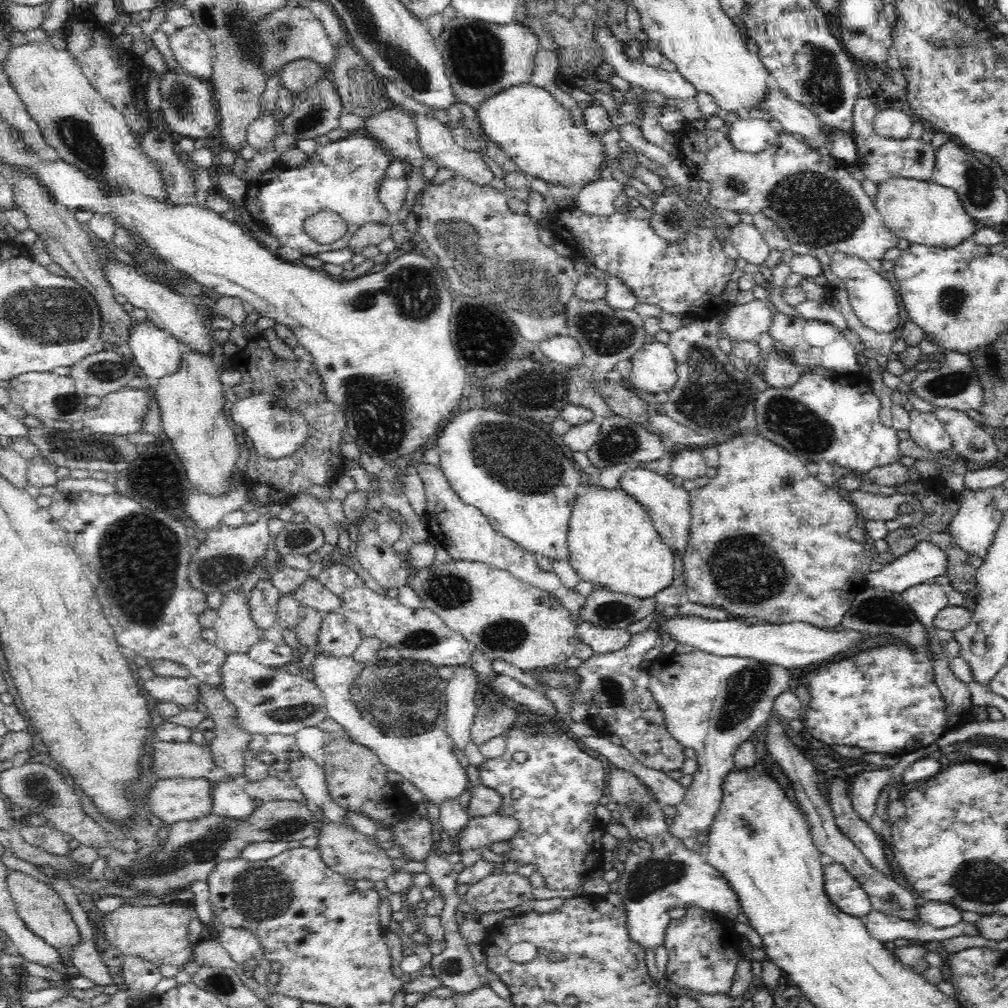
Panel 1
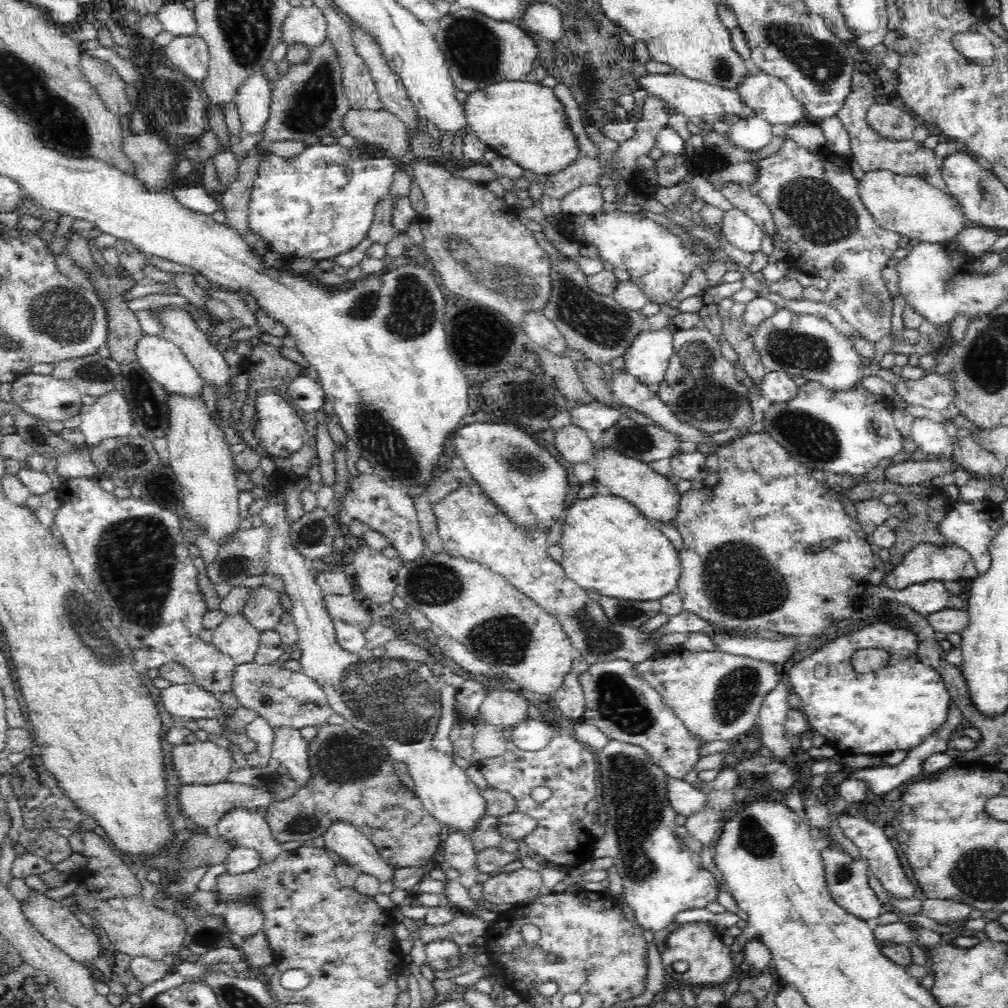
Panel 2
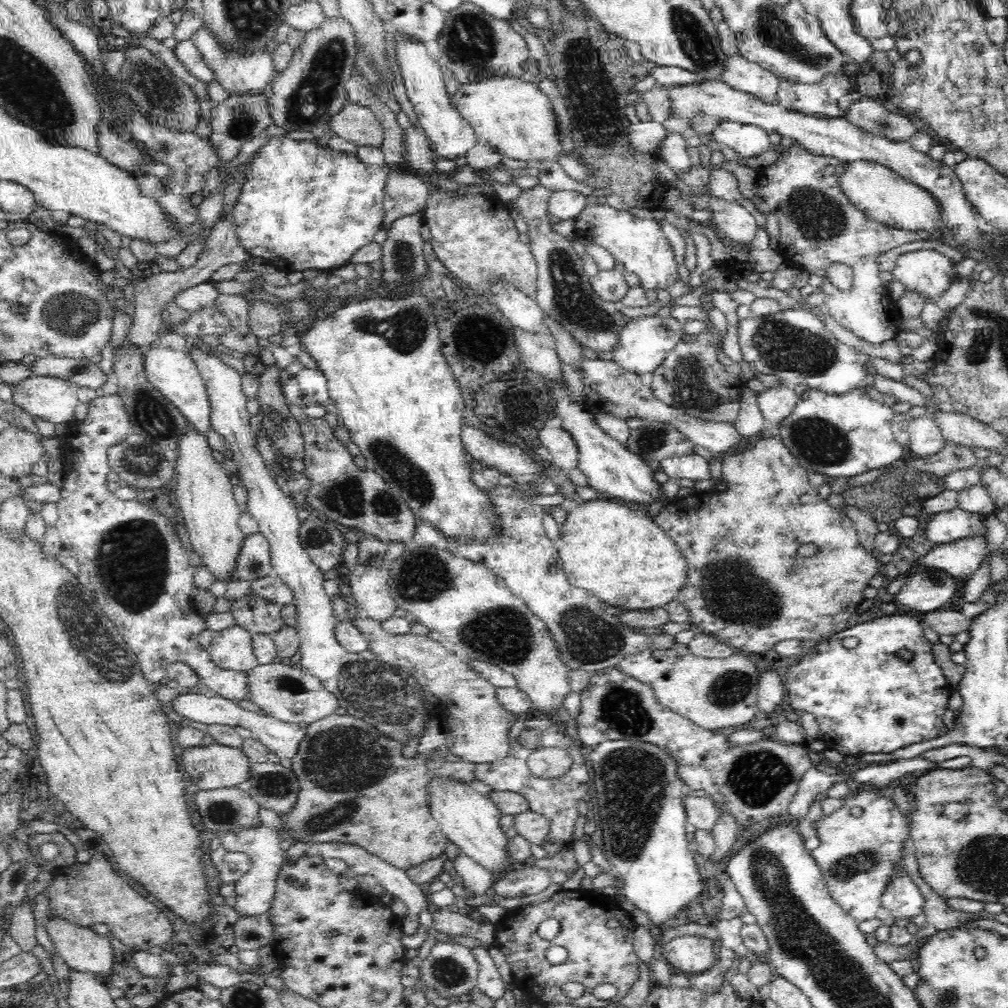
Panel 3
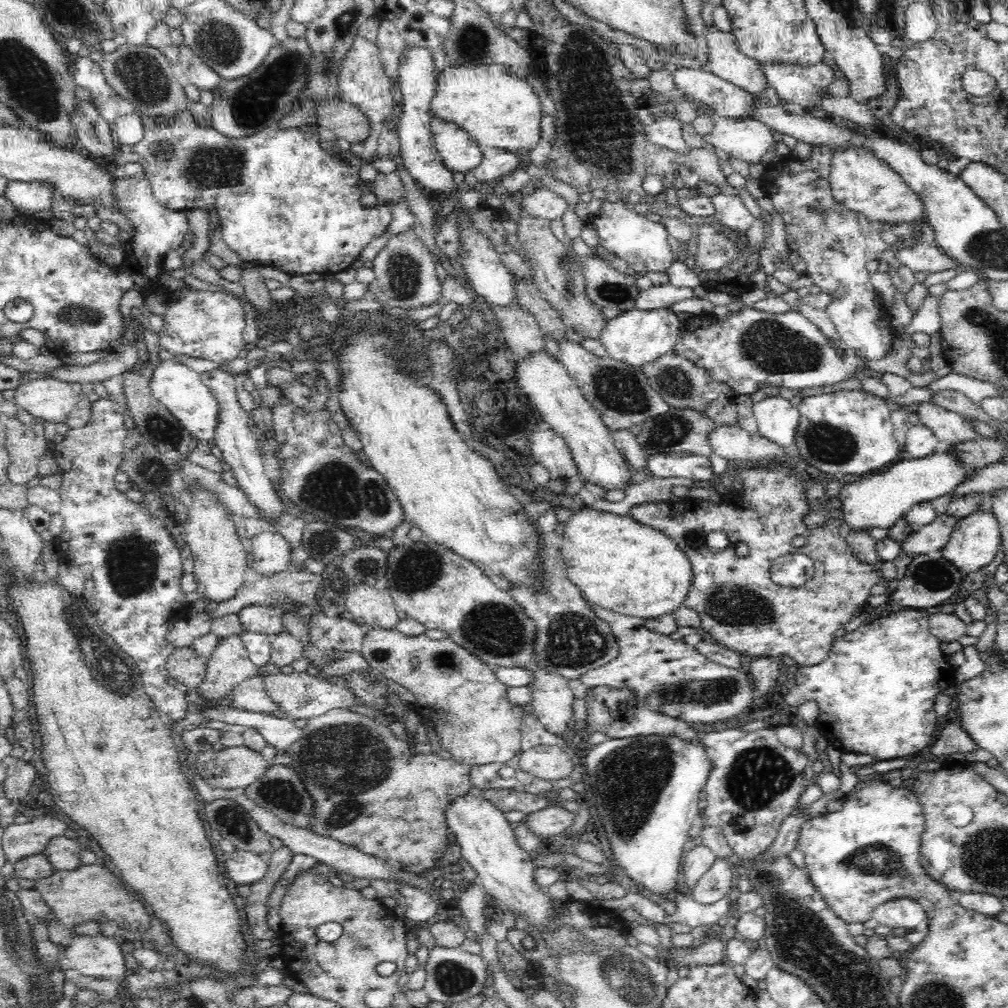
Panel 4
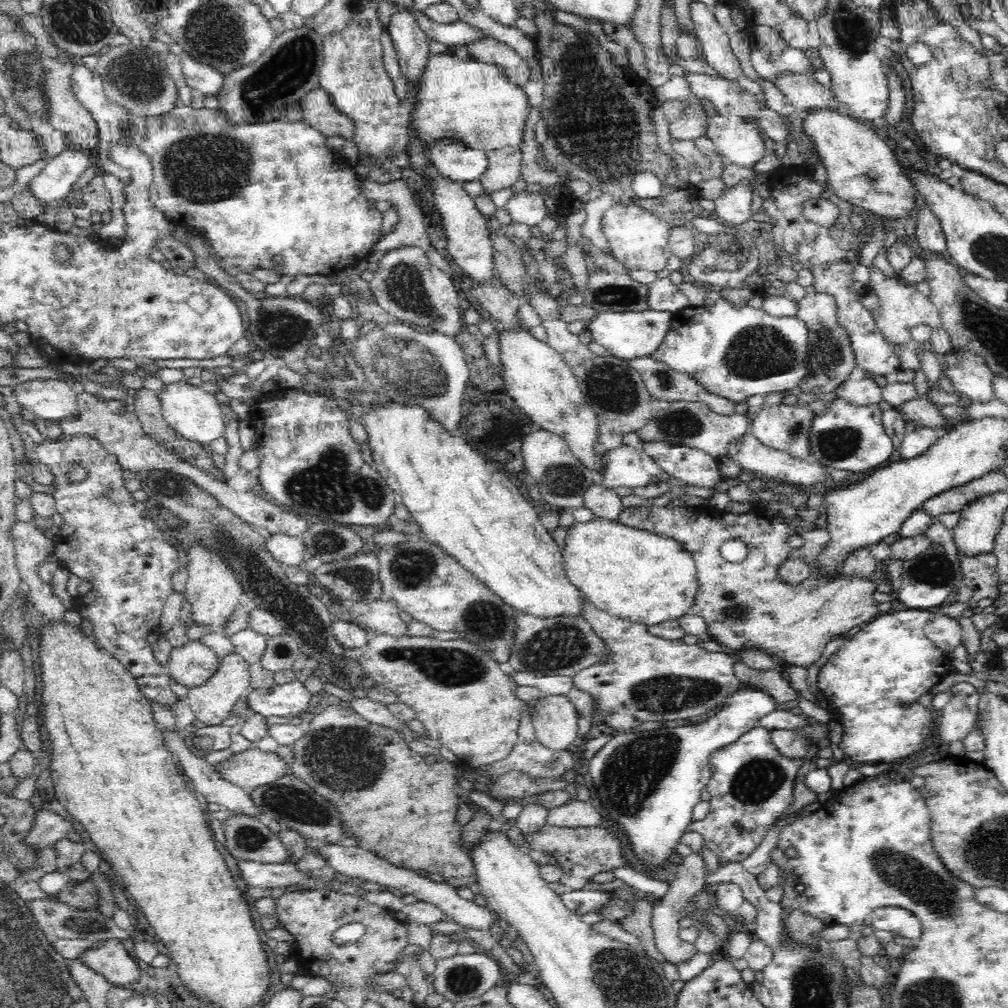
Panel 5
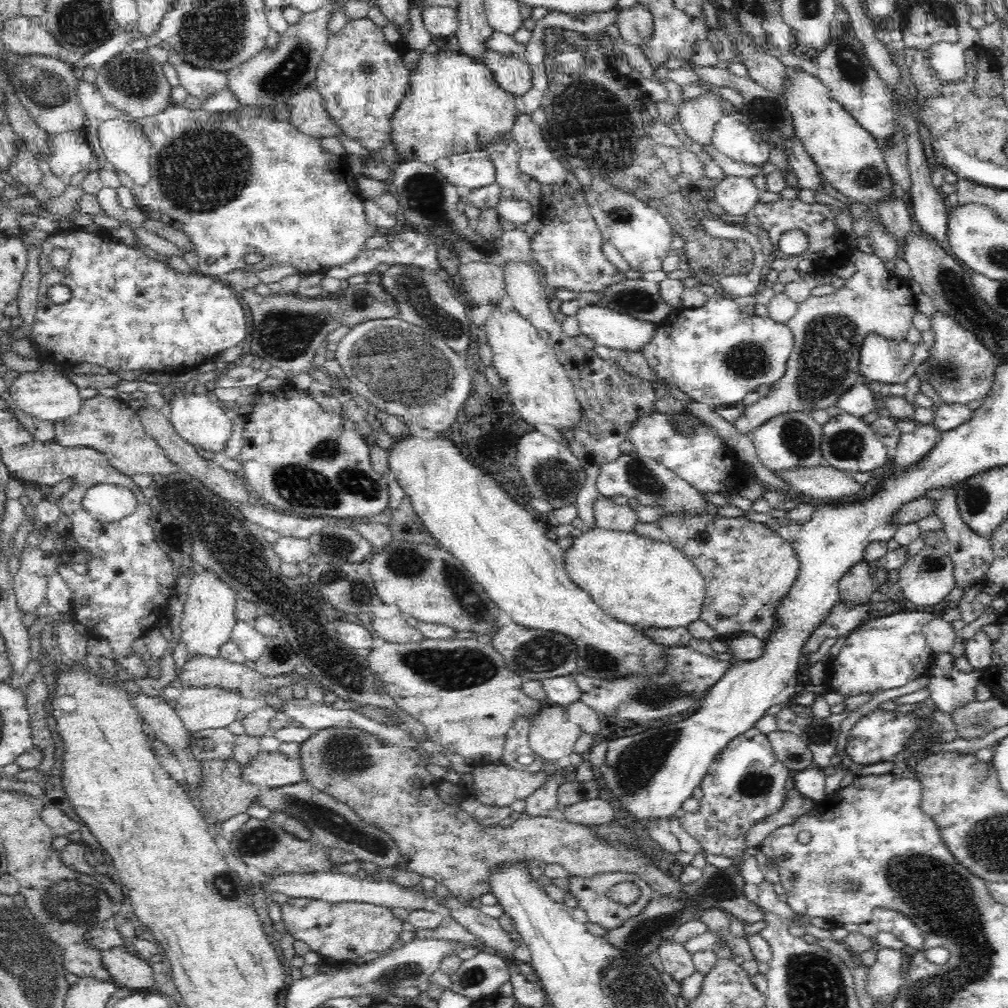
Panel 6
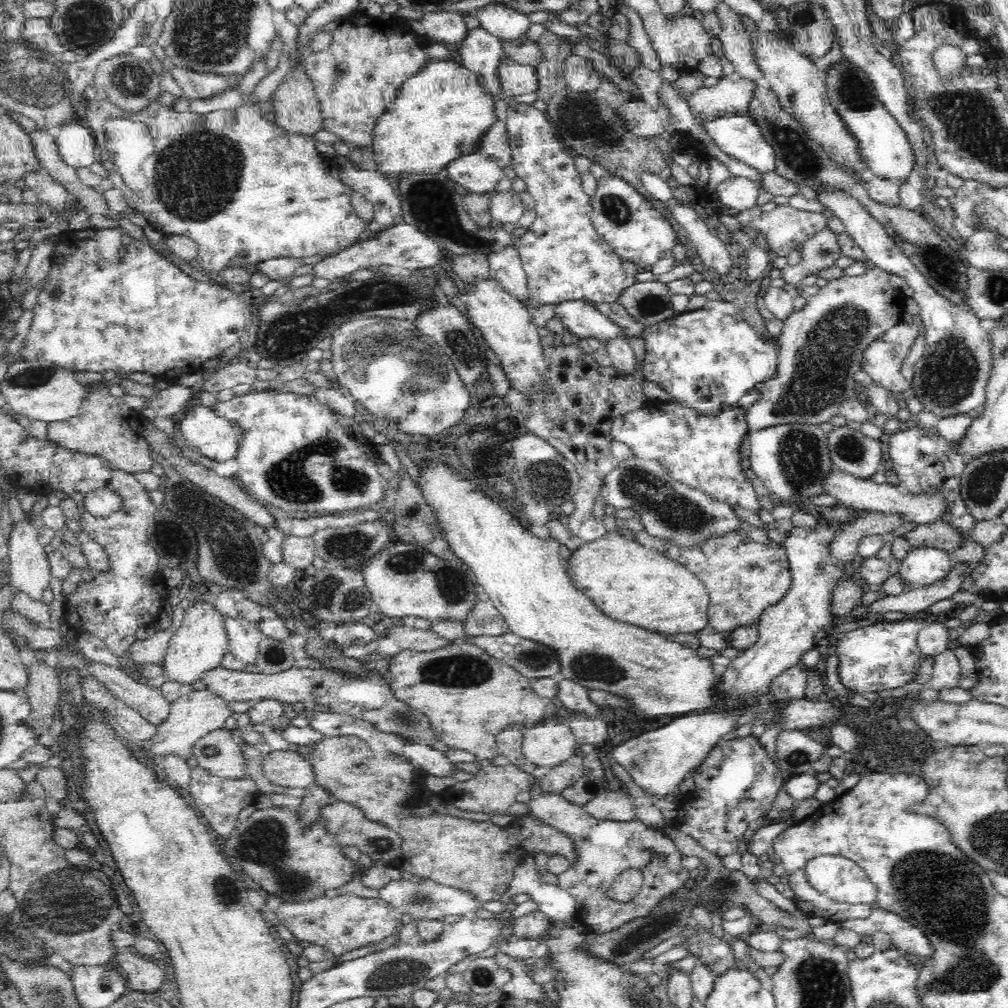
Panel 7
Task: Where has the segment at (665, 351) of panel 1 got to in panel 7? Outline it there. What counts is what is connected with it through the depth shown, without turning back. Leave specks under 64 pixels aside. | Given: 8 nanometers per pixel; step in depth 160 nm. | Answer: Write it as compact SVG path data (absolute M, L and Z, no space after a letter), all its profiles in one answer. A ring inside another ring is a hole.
M584 301L561 302L554 308L554 316L575 338L605 341L621 335L619 326L610 322L603 312Z

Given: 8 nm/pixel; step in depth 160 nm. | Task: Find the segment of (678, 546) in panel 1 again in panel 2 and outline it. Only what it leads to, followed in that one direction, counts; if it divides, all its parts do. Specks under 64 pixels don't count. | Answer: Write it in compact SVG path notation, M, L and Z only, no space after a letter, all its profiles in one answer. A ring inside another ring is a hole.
M594 443L594 454L590 462L594 469L594 481L606 486L611 496L626 500L654 523L668 525L675 518L682 494L676 485L670 483L668 476L657 474L648 463L622 454L612 446L601 446L598 443Z

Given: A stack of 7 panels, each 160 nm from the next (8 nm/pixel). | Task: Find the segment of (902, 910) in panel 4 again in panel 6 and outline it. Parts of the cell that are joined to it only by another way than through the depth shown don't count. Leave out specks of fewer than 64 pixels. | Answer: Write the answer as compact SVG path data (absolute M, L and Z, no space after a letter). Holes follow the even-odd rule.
M874 908L871 912L870 923L878 927L878 931L890 932L908 948L922 951L925 937L918 927L906 918L904 914L889 910L888 908Z

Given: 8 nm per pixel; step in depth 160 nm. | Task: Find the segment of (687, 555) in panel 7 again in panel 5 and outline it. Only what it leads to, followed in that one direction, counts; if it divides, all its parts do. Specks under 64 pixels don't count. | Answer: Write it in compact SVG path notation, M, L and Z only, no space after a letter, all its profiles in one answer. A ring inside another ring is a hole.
M639 506L626 507L620 512L618 522L636 530L645 530L652 534L658 534L679 542L695 561L698 575L698 594L691 608L694 616L699 616L706 621L708 631L719 644L736 651L744 647L760 648L768 653L776 654L790 665L808 668L821 658L822 651L830 640L840 637L852 630L854 626L863 626L872 618L879 615L878 603L874 601L874 592L877 585L871 580L861 578L848 579L838 572L834 580L822 580L819 588L814 580L800 581L794 584L782 581L778 568L788 560L804 561L806 565L814 565L816 554L829 539L825 531L819 530L812 533L804 533L804 544L800 548L790 546L790 538L793 534L800 532L800 529L791 519L781 513L758 506L756 511L749 511L746 514L731 513L726 510L719 511L708 507L687 508L685 506ZM726 540L740 540L748 546L748 556L742 562L727 562L721 554L721 547Z

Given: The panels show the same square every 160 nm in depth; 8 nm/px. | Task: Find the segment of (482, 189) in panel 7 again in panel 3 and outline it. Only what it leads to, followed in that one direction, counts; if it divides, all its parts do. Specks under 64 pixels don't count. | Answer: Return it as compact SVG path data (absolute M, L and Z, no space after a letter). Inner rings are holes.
M396 32L398 41L398 59L401 62L402 75L405 81L406 93L414 105L418 124L428 133L430 144L442 158L446 160L458 160L466 157L468 150L472 150L477 144L474 129L453 109L446 91L444 70L439 62L432 59L428 53L426 44L412 42L403 34Z

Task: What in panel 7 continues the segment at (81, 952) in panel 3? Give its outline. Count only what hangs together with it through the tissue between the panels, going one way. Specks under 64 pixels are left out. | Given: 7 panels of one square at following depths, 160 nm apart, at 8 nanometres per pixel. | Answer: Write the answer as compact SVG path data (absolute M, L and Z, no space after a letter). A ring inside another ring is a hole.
M127 950L118 952L114 962L119 972L127 978L127 986L138 992L156 992L164 984L164 970L151 958L135 956Z

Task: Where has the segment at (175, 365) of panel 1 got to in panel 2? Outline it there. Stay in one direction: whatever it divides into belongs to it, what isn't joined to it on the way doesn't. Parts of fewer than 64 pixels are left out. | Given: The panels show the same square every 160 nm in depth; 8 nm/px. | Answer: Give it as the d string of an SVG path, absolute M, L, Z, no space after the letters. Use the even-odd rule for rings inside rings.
M144 334L136 346L136 356L140 366L152 377L158 384L162 385L169 394L177 394L184 398L202 399L202 390L204 390L203 378L199 372L190 363L187 356L172 341L161 335Z

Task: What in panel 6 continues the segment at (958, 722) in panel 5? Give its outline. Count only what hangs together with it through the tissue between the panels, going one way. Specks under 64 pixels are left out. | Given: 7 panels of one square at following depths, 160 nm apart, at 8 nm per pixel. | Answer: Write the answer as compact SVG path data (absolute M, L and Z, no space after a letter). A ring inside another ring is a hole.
M956 667L932 668L928 672L928 692L938 709L951 716L956 706L976 700L975 688L984 681L984 672L963 672Z

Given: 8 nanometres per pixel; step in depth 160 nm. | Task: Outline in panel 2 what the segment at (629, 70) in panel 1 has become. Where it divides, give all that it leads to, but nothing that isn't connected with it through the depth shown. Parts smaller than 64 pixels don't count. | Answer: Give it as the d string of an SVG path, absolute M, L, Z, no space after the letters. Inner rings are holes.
M680 74L672 75L647 75L641 79L641 87L646 89L650 95L659 96L666 101L671 108L674 108L682 116L738 116L742 120L756 117L756 109L752 109L746 105L746 101L742 99L737 90L728 89L724 86L716 86L702 82L700 80L692 80Z

